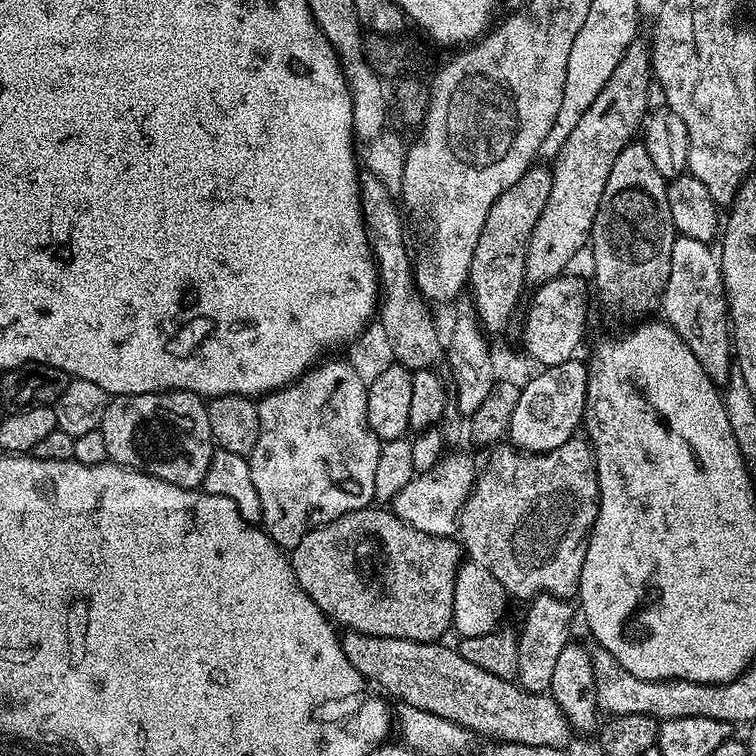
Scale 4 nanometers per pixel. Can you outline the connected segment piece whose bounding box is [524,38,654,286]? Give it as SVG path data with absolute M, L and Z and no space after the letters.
M643 38L634 39L626 47L622 60L610 75L610 80L602 87L601 92L582 114L578 124L574 126L570 136L566 138L560 153L551 161L550 171L552 185L550 198L534 226L528 239L528 249L524 259L524 278L529 285L539 286L546 280L553 280L565 271L564 268L580 251L585 251L592 234L594 214L598 210L598 202L602 202L602 190L606 190L606 178L610 178L610 166L614 166L614 158L622 154L626 145L633 143L641 131L644 118L650 109L647 94L654 77L652 75L652 49L649 41Z

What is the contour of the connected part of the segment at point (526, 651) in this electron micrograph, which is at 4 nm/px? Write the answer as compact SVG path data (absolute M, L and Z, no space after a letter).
M533 596L527 605L524 625L518 628L518 670L515 679L527 692L547 693L552 687L554 665L562 655L562 650L573 639L572 608L563 596Z

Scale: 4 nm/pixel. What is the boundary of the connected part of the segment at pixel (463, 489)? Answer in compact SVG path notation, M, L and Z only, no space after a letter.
M466 453L445 455L430 470L414 475L405 489L391 500L391 511L410 526L414 526L414 530L422 530L431 536L455 537L460 511L472 492L477 475L477 469L472 469L472 460Z

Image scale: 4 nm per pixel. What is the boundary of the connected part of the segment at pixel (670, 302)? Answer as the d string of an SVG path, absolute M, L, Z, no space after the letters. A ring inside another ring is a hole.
M685 236L674 242L670 278L666 278L666 290L660 300L659 311L678 338L690 346L694 358L702 362L702 370L706 370L708 377L716 385L723 385L734 369L734 341L730 335L728 297L724 295L720 262L709 245Z

